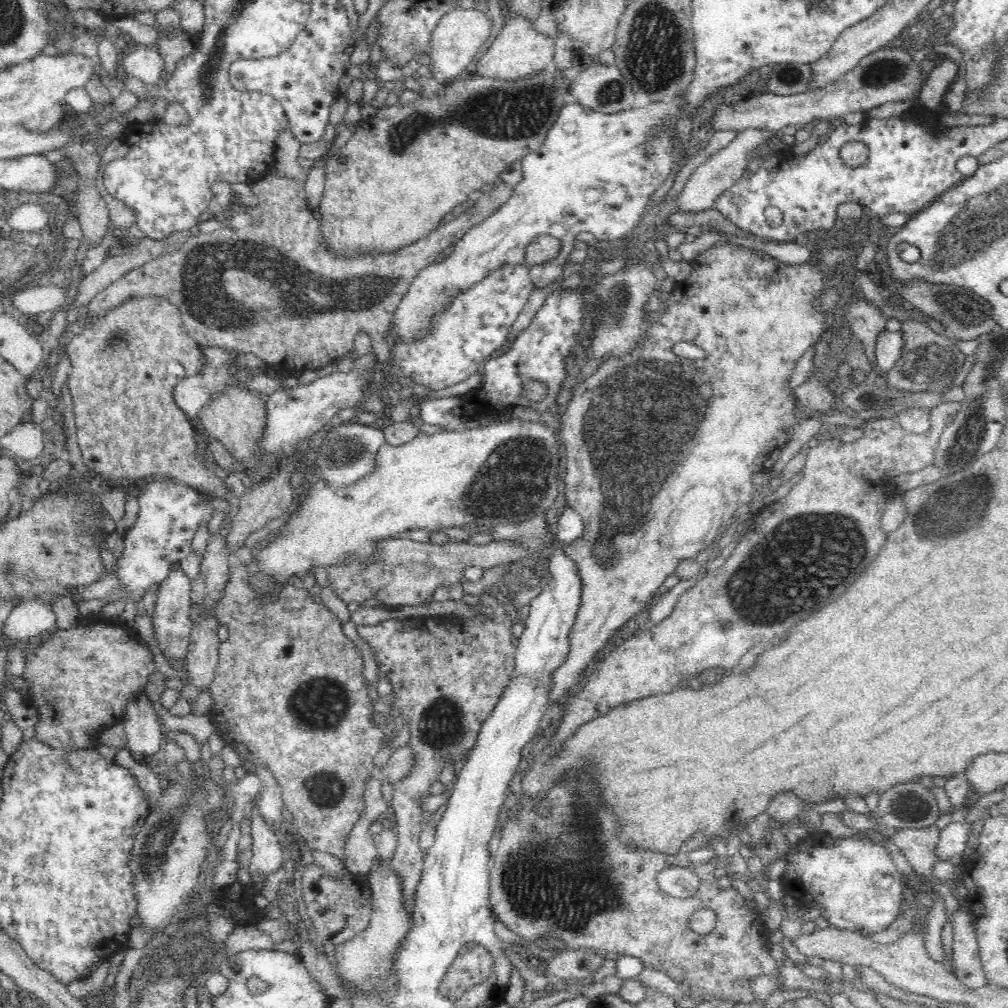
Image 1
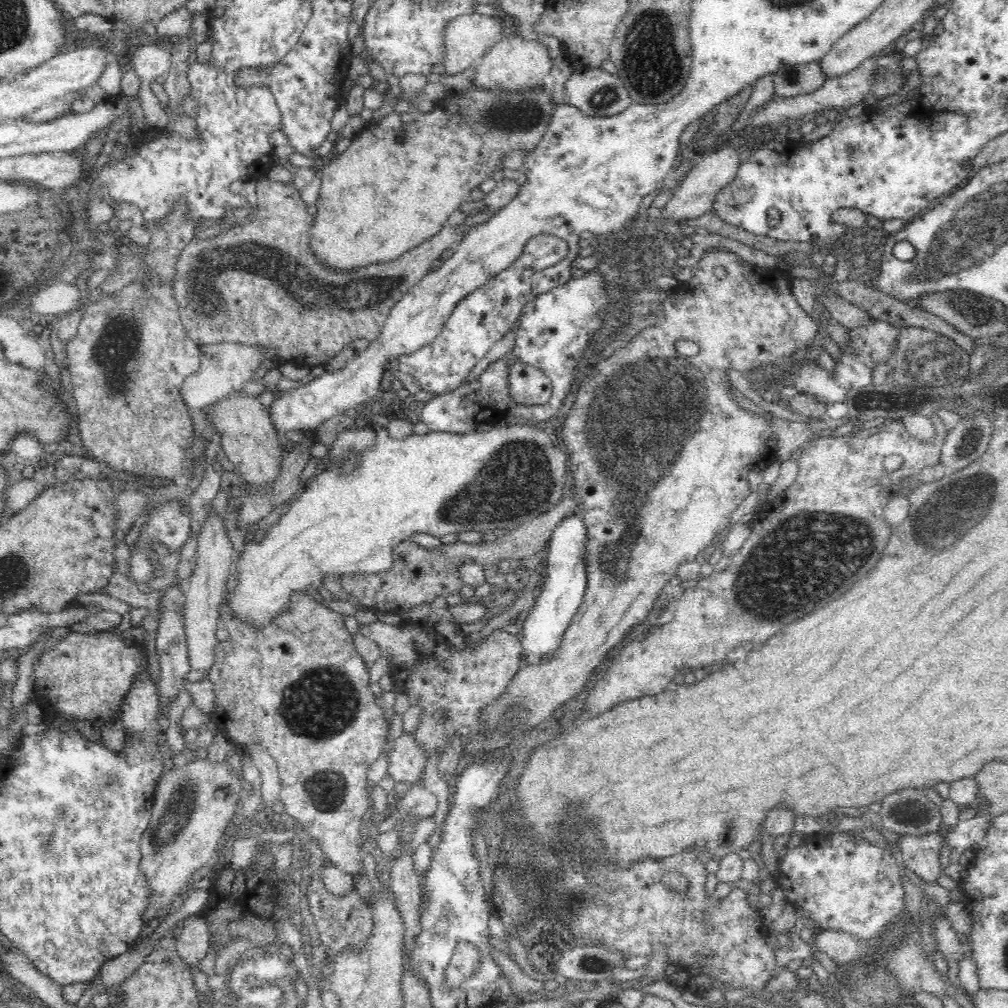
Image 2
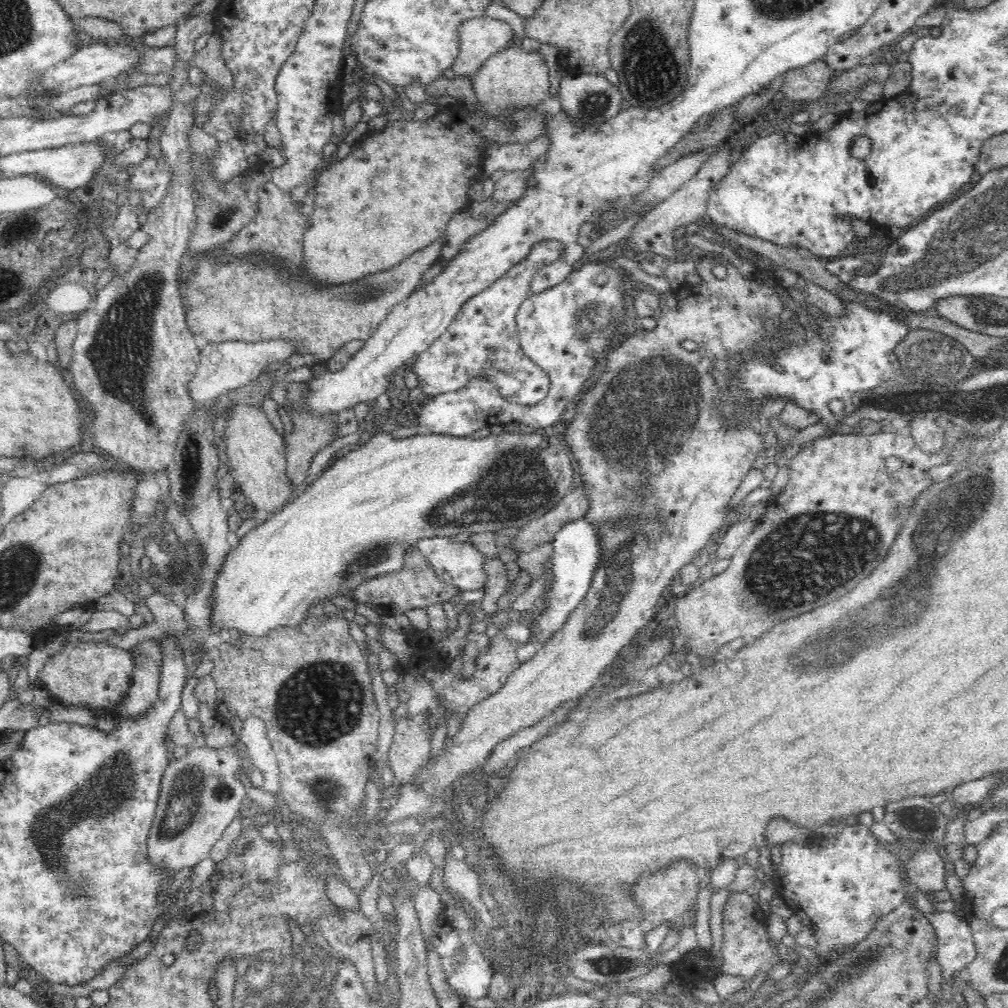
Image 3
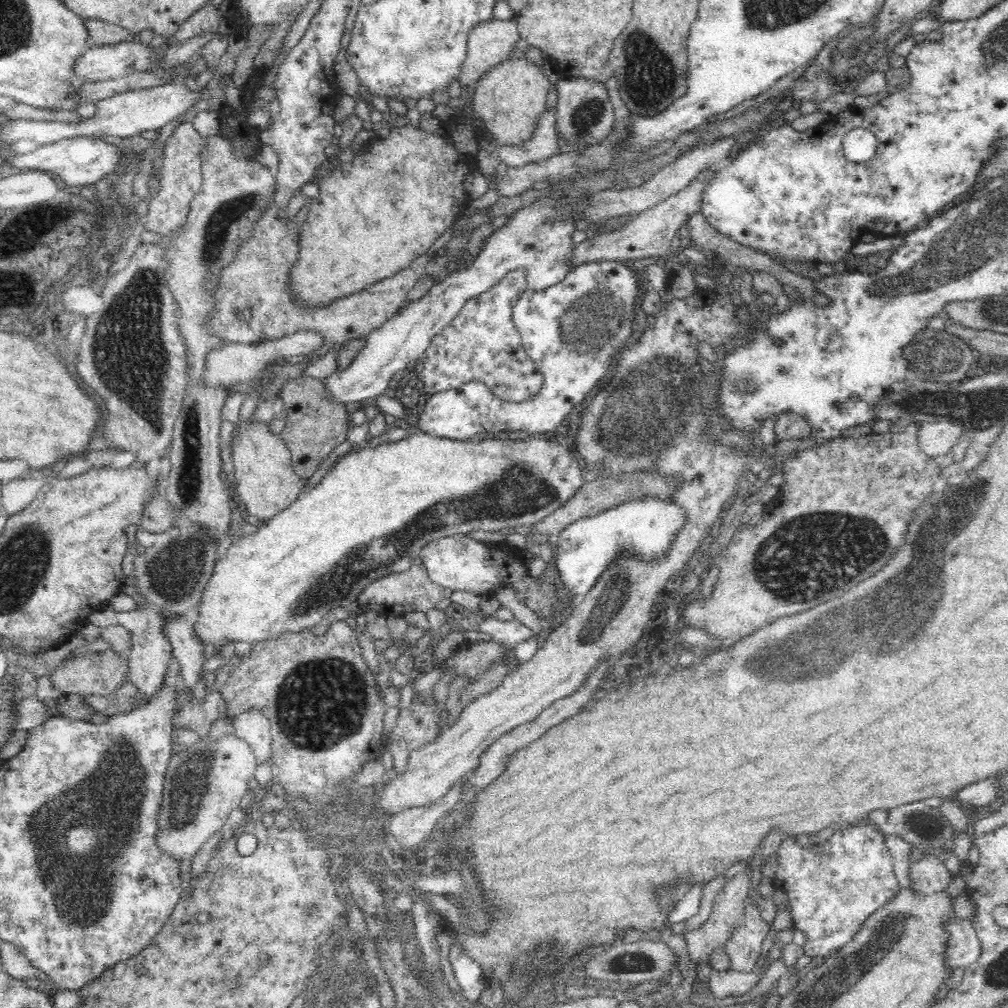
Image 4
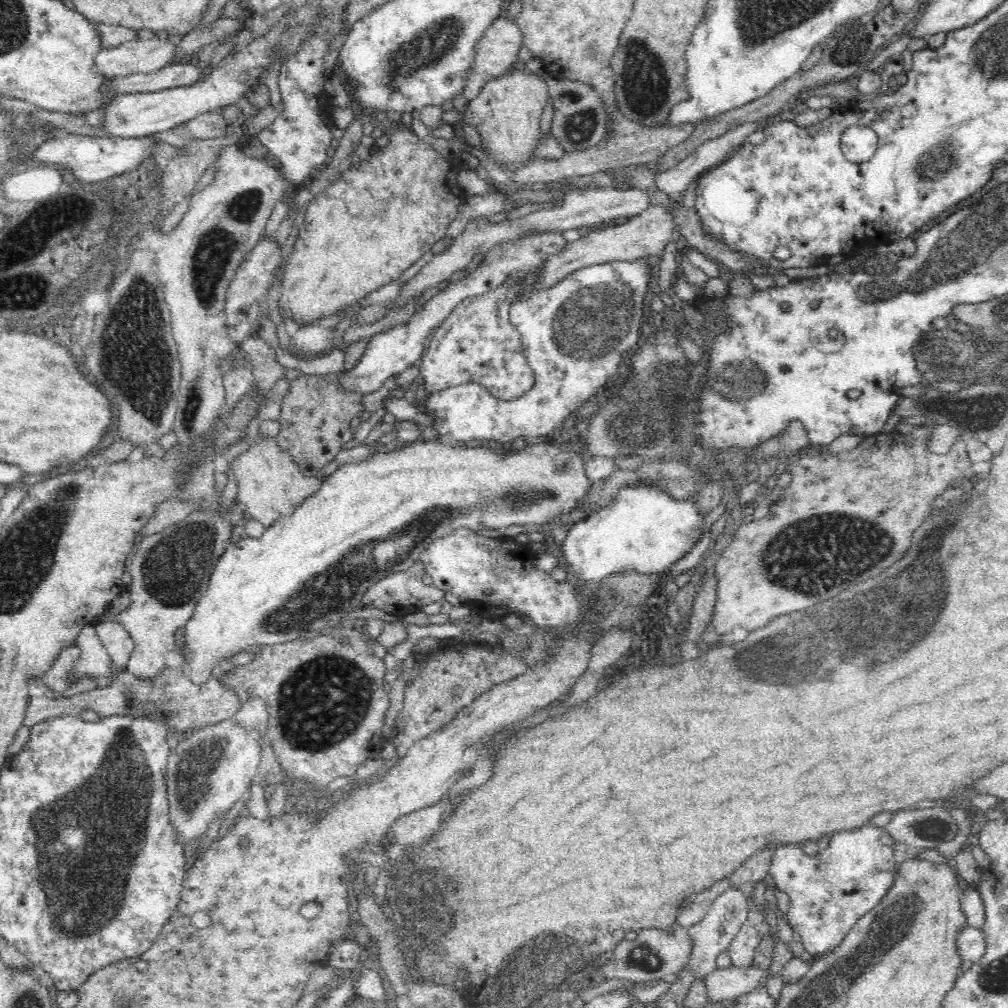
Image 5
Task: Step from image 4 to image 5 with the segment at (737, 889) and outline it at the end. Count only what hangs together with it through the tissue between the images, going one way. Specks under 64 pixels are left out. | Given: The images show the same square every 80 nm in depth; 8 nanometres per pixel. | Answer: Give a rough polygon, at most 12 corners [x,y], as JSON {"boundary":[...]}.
{"boundary":[[729,887],[687,927],[689,966],[705,980],[738,937],[752,900]]}

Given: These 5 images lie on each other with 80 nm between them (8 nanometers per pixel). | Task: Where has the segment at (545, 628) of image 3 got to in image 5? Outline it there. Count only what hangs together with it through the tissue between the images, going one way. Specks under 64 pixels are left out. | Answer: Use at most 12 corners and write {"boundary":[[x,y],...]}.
{"boundary":[[628,484],[559,541],[570,581],[666,574],[704,516]]}

